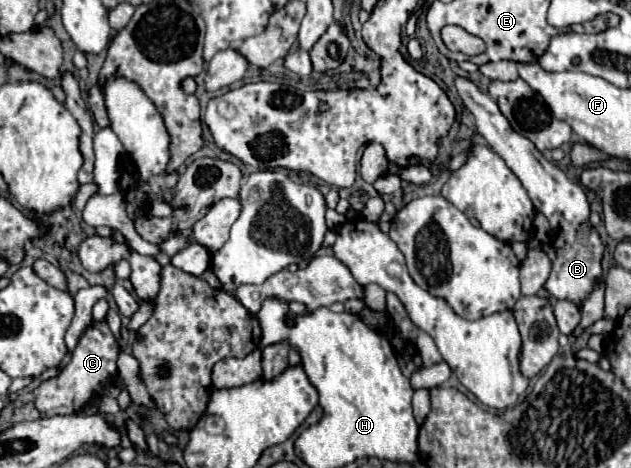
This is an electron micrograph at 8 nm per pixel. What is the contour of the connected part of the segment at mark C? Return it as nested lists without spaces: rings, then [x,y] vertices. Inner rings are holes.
[[[106,320],[102,322],[92,322],[84,334],[80,336],[78,346],[72,352],[72,360],[60,370],[56,378],[50,378],[42,382],[36,390],[36,408],[46,414],[46,416],[56,416],[56,414],[74,414],[80,408],[86,406],[86,402],[94,396],[98,396],[104,388],[104,384],[116,376],[116,358],[118,358],[118,346],[116,338],[110,332]]]

